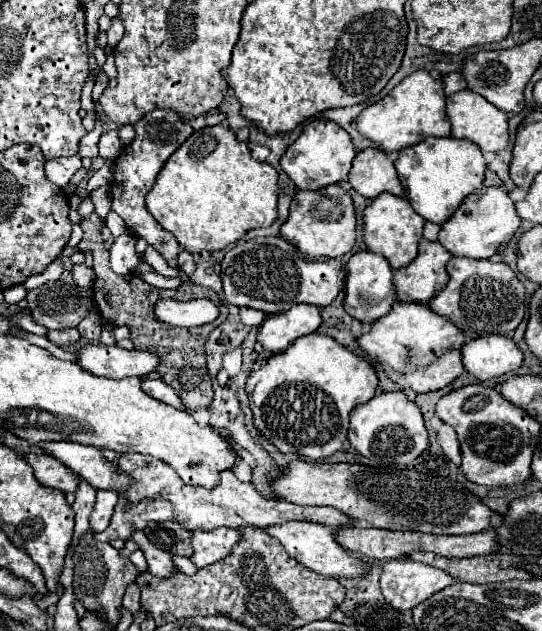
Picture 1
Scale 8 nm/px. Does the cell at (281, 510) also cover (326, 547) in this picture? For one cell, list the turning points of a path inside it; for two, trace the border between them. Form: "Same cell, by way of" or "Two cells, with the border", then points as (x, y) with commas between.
Two cells, with the border (264, 530), (265, 528), (269, 528), (274, 525), (287, 524), (288, 521), (293, 520), (311, 521), (312, 523), (325, 525), (331, 528), (337, 528)

